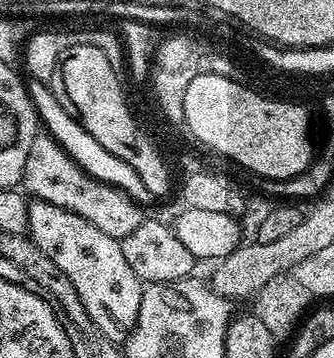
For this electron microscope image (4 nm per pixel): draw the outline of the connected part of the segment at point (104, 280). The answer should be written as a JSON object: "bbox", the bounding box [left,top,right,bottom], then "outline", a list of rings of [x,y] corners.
{"bbox":[28,200,143,342],"outline":[[[39,200],[29,206],[28,236],[75,283],[75,291],[79,291],[79,299],[83,299],[97,330],[107,339],[124,342],[137,325],[143,283],[127,264],[120,240],[103,235],[95,223],[87,223],[87,219],[63,207]]]}

